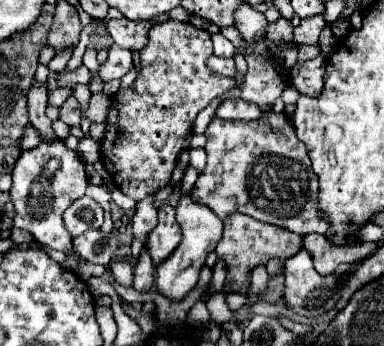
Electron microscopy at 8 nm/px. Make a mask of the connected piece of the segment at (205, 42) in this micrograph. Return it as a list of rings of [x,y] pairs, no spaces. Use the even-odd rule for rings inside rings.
[[[167,20],[149,30],[149,44],[140,51],[141,74],[137,80],[111,96],[111,108],[105,120],[105,136],[101,140],[101,162],[111,174],[115,186],[133,200],[143,200],[157,190],[165,188],[171,180],[171,172],[177,166],[179,154],[189,148],[189,138],[193,134],[193,122],[197,114],[217,96],[227,94],[235,88],[233,78],[223,78],[209,72],[207,60],[213,54],[211,36],[195,28],[189,22]]]

